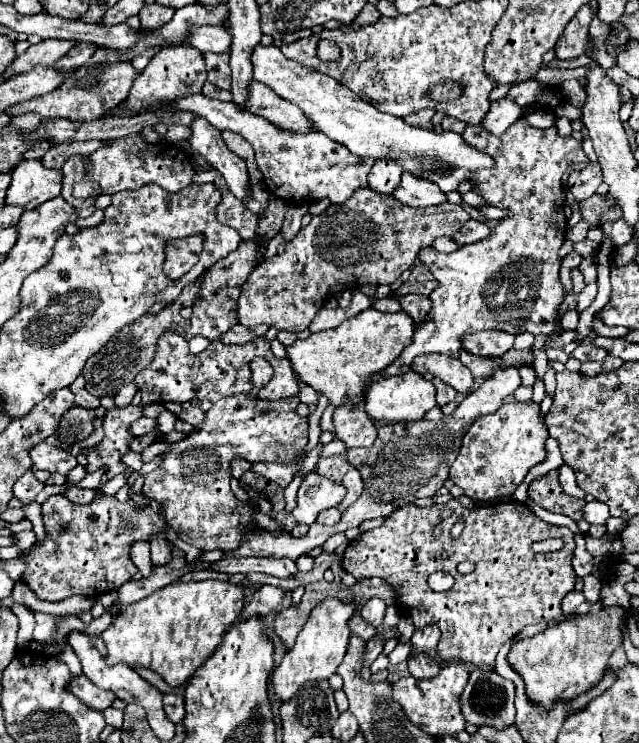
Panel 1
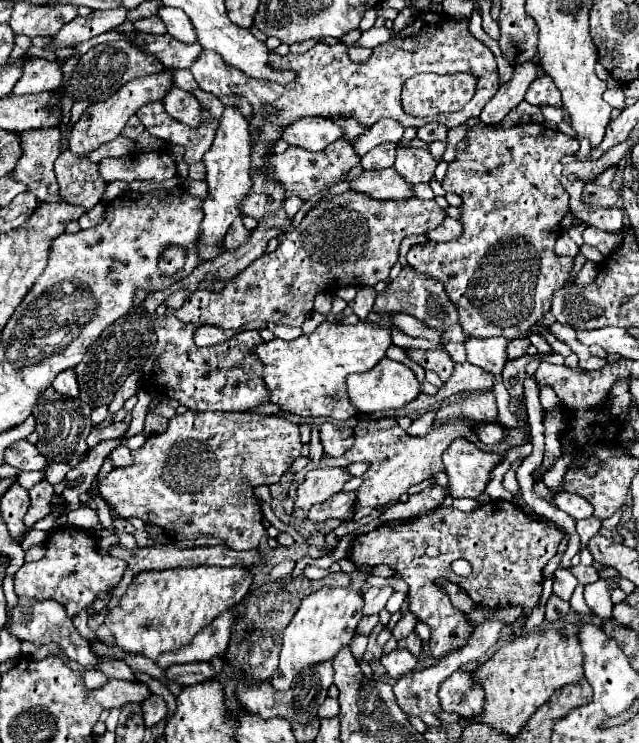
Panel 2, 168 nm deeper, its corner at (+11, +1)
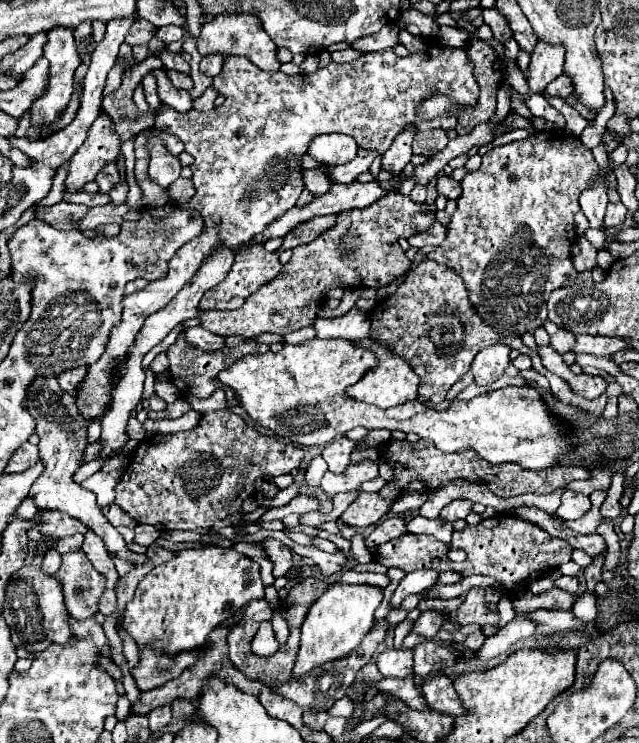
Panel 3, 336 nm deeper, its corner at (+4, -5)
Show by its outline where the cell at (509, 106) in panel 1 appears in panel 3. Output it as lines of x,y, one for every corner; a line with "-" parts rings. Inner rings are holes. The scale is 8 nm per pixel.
537,42
529,64
529,88
539,94
549,82
563,74
563,46
551,46
549,42

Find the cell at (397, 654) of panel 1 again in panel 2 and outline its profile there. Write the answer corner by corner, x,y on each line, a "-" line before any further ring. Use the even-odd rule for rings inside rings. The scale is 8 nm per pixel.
412,632
410,636
406,636
406,638
402,638
402,640
398,640
398,648
406,648
406,650
410,650
412,654
420,654
420,650
422,650
422,640

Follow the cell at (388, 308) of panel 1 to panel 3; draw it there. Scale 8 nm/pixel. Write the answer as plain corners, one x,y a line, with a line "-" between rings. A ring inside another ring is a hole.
503,344
483,348
475,356
475,360
471,364
471,372
475,376
475,384
489,386
497,378
501,378
505,368
509,366
509,352
511,352
511,348
503,346

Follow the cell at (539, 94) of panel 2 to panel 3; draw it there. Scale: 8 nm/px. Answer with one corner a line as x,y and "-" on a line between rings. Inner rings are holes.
561,74
559,78
555,78
547,86
547,94
559,96
559,98
567,98
569,94
573,94
573,90
571,90
571,78
567,78
567,74

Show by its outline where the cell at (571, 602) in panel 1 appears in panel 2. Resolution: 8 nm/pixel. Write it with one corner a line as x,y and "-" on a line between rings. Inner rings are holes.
558,568
554,572
554,594
560,596
562,600
570,600
572,590
576,588
576,584
578,584
578,580
570,574
570,570

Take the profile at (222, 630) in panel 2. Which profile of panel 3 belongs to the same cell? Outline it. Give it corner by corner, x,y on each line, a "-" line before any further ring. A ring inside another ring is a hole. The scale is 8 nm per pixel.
151,646
139,648
139,664
131,670
131,676
139,688
153,690
155,686
163,686
171,678
177,678
187,666
191,666
205,650
191,650
183,654
175,654
175,658
167,658
167,654
155,654

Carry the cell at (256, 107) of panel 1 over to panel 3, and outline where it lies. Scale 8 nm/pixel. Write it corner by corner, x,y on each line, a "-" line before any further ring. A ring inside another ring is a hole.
323,134
309,144
309,156
327,166
347,164
357,156
357,142
343,134

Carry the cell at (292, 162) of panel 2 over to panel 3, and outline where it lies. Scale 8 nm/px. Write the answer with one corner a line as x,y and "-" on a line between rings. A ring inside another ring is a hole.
323,168
303,170
303,182
305,182
305,188
311,190
315,196
323,196
331,186
331,180

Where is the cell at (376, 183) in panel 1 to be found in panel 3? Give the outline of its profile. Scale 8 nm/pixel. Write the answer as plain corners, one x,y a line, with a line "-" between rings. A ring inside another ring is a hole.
403,130
403,134
399,134
399,138
395,138
395,142
391,144
391,148
381,156
383,158
383,170
391,172
391,174
401,174
405,164
409,162
411,154
411,142
413,142
415,130

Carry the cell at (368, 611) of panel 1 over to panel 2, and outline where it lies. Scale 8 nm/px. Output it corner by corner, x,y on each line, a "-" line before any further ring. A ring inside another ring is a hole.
384,586
384,588
368,588
362,598
364,598
364,616
370,616
370,614
378,614
380,610
384,610
388,598
392,596
392,588
390,586

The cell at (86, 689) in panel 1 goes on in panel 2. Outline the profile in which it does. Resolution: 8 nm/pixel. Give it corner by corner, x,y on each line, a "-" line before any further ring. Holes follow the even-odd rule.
108,680
106,686
88,692
88,700
96,700
106,710
122,708
128,702
144,702
148,696
150,688
146,684
128,680

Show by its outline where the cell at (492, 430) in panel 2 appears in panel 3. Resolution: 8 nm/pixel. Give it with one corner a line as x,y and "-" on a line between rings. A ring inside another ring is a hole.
313,338
299,346
285,344
277,354
243,356
219,374
219,382
235,392
241,408
253,422
291,440
295,446
327,444
357,426
389,432
403,430
431,440
443,452
475,450
491,464
513,462
523,470
537,472
559,466
575,446
569,440
567,424
549,412
541,390
527,384
505,386
471,400
455,400
441,412
423,406
419,400
387,410
351,400
345,388
363,378
363,374
377,364
375,360
371,350
357,348
349,340

